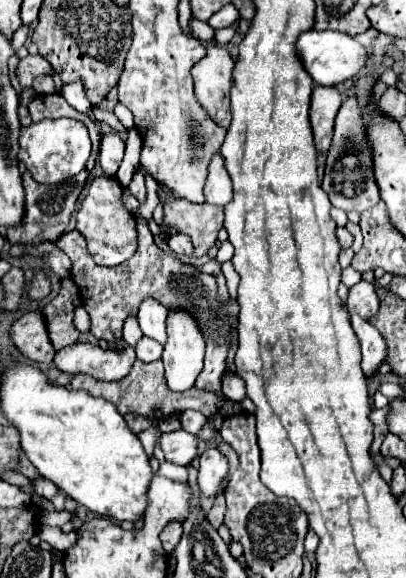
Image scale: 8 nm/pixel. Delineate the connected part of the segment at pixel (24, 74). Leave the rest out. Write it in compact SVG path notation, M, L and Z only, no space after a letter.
M38 54L38 56L26 56L24 60L20 60L20 64L18 64L18 68L16 68L16 76L18 76L18 80L20 80L20 84L22 84L22 88L26 88L26 86L30 86L30 84L26 84L26 78L36 78L36 76L50 76L52 80L54 80L54 88L56 88L56 94L60 94L60 90L62 90L62 80L58 78L58 74L52 70L52 66Z

